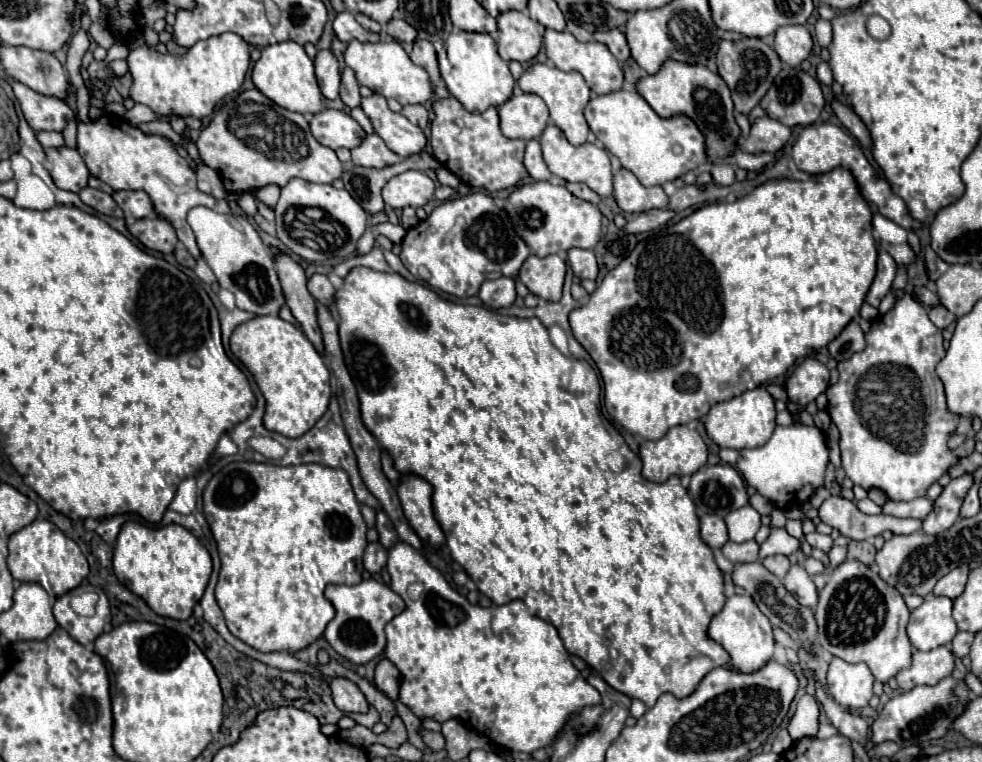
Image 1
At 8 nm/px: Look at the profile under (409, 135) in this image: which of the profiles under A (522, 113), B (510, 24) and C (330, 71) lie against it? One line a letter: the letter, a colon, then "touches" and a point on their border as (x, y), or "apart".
A: apart
B: apart
C: apart

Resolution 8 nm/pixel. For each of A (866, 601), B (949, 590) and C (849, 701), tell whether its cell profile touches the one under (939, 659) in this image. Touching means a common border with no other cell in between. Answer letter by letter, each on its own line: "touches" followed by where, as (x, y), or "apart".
A: touches (908, 665)
B: apart
C: apart

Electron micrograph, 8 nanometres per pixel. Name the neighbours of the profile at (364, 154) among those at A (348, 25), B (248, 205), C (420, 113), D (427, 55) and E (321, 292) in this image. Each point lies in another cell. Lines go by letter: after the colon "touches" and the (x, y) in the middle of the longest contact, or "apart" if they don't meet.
A: apart
B: apart
C: apart
D: apart
E: apart

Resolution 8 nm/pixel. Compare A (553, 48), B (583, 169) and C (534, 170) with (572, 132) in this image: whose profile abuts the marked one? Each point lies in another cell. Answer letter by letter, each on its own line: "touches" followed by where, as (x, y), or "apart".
A: touches (575, 71)
B: touches (567, 138)
C: apart

